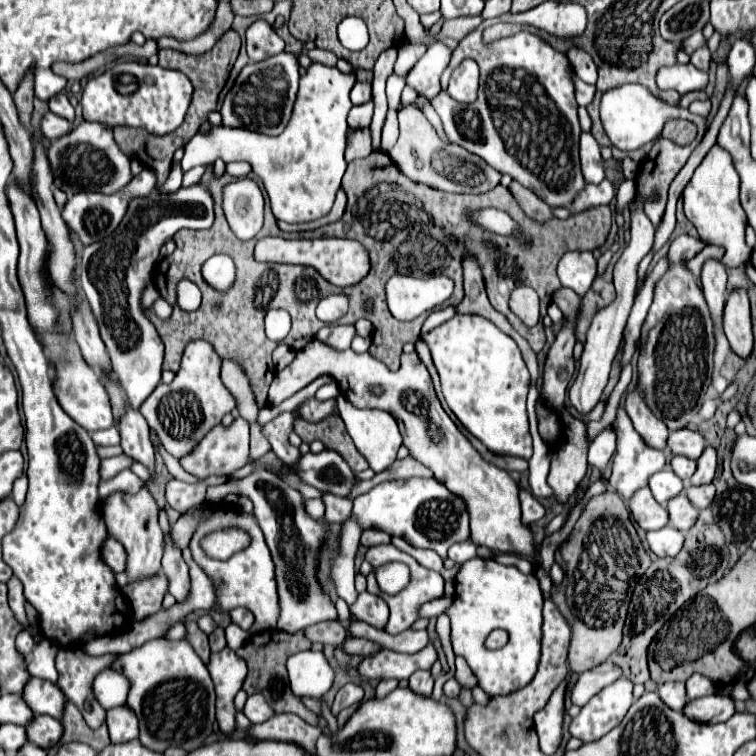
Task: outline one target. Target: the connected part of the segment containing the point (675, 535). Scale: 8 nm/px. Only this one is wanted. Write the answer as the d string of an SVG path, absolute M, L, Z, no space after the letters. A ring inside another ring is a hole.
M661 528L655 532L647 534L647 542L651 552L655 552L657 556L675 556L681 552L683 542L685 542L685 534L677 528Z

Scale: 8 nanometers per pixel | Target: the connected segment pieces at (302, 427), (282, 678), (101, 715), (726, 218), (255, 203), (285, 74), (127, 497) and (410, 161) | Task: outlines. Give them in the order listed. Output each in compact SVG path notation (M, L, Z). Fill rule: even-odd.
M297 414L297 418L295 418L295 432L307 444L311 444L313 440L323 440L329 450L335 450L341 456L345 456L345 460L349 462L349 466L355 472L361 472L361 470L369 468L369 462L355 448L355 444L349 438L347 428L345 428L343 420L339 418L339 414L331 414L331 416L323 418L321 422L307 422L305 418L301 418Z
M265 630L265 632L253 634L253 636L247 640L247 644L237 650L237 654L239 654L241 658L245 658L245 662L247 662L247 666L249 666L249 674L247 674L247 680L245 680L245 684L243 684L243 690L245 690L247 694L261 692L277 714L281 714L281 712L293 712L293 714L301 716L305 722L309 722L309 724L315 726L315 724L319 722L317 714L311 712L311 710L303 704L303 700L291 692L289 680L287 680L287 668L285 668L285 662L287 662L287 658L289 658L291 654L295 654L295 652L299 652L299 650L307 650L307 648L311 648L311 646L313 646L313 642L305 636L303 630L299 630L299 632L295 632L295 634L287 634L287 632L281 632L281 630Z
M67 648L61 650L55 658L59 680L57 686L63 690L67 700L71 700L79 712L83 714L85 722L91 728L99 728L105 720L105 710L97 704L97 698L93 698L93 676L107 670L111 662L115 660L115 654L105 654L101 658L91 658L87 654L81 654L81 648Z
M713 146L703 162L697 166L689 184L683 190L685 216L697 228L699 238L709 246L723 246L725 254L721 258L725 268L735 268L744 265L751 256L752 249L745 240L747 214L739 202L739 174L733 168L729 152L721 146Z
M243 178L225 186L223 210L237 238L255 238L263 226L263 194L257 182L251 178Z
M281 52L265 58L259 64L247 64L241 70L241 78L235 82L235 86L227 92L223 100L221 106L223 124L233 128L247 128L271 136L281 134L291 118L291 110L297 94L297 82L299 82L297 54Z
M141 488L137 494L111 492L103 498L101 512L109 526L109 534L117 538L127 550L127 576L129 580L139 576L153 576L161 572L163 556L163 532L159 528L159 506L151 496L149 488Z
M413 106L404 108L398 113L398 123L399 140L391 148L389 156L397 164L397 168L405 172L411 180L423 182L427 186L445 192L461 192L461 194L483 194L493 190L501 182L501 174L495 168L491 168L485 160L463 150L457 144L443 142L421 110Z

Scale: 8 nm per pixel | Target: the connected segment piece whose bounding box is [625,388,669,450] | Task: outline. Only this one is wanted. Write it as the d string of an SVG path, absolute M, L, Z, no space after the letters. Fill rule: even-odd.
M635 388L633 392L627 394L625 400L625 410L635 426L635 430L639 432L639 436L645 440L647 446L655 448L655 450L665 450L667 448L667 438L669 438L669 430L667 426L653 416L653 412L645 406L643 394Z

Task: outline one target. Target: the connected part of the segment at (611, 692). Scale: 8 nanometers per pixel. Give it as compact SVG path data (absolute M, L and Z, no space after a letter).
M619 678L609 684L597 696L593 696L581 710L577 718L573 718L569 730L571 736L581 738L583 742L593 742L615 726L621 724L627 710L633 704L633 684L627 678Z

